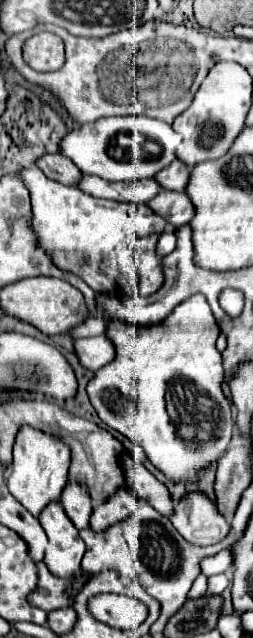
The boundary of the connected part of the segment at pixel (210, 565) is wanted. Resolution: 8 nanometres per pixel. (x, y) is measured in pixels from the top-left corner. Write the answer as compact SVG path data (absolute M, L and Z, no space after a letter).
M219 552L215 556L209 556L207 560L203 560L201 564L201 574L205 576L213 576L213 574L221 574L225 572L233 562L233 556L231 552Z

